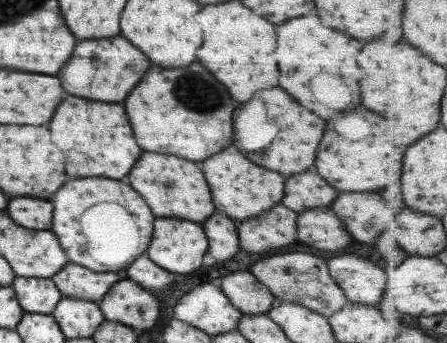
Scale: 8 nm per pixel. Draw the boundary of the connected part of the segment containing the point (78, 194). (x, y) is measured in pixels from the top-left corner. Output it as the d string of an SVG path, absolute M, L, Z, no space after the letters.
M79 178L79 180L71 180L71 182L65 182L65 184L53 194L53 206L55 206L55 210L53 210L53 226L51 226L51 232L57 236L57 240L59 240L59 244L61 244L61 250L65 252L65 256L67 260L69 260L68 263L79 264L79 266L85 266L87 270L101 273L104 272L103 266L99 268L99 264L95 264L95 262L87 256L87 252L85 252L85 240L83 240L83 236L79 234L79 224L77 224L79 218L81 218L81 214L83 214L89 206L93 206L93 204L97 204L97 202L117 202L117 204L123 206L131 216L137 216L135 228L137 228L139 244L137 244L137 250L131 254L131 258L125 262L125 266L131 264L131 262L149 246L153 216L151 216L149 208L145 206L145 202L143 202L129 186L125 186L125 184L121 184L121 182L113 182L113 180L109 180L109 178Z

